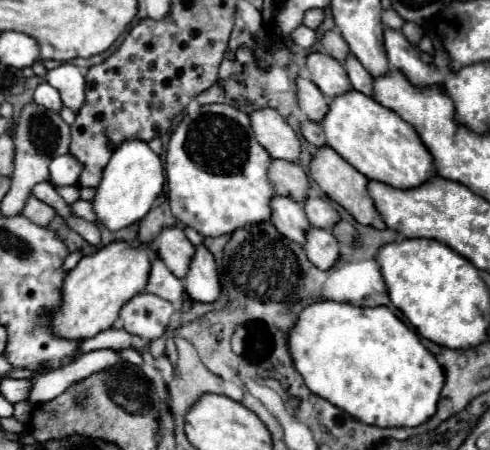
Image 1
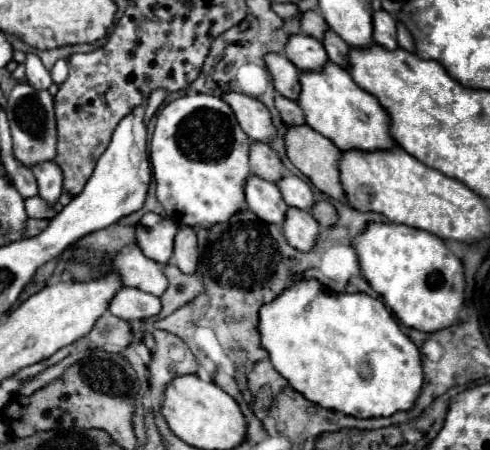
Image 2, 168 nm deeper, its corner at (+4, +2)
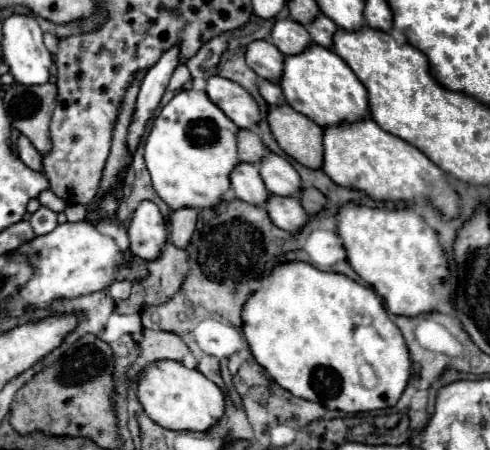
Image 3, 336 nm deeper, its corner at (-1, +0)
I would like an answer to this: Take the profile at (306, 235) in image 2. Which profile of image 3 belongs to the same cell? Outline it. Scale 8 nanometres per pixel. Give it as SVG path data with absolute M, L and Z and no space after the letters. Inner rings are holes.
M270 195L264 203L264 209L268 211L274 225L278 225L280 229L298 231L308 221L306 211L304 211L304 207L300 205L300 201L296 197Z

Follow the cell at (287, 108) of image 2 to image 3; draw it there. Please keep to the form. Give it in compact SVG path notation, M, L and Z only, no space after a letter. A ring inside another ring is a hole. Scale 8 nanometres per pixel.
M260 81L258 83L258 91L260 91L260 95L264 97L264 101L268 103L268 105L282 105L282 103L286 103L286 99L282 97L282 89L278 89L278 83L274 83L274 81Z

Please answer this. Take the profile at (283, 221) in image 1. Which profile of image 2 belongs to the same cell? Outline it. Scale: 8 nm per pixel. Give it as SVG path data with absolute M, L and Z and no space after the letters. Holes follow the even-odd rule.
M251 175L245 185L245 197L249 203L249 209L263 219L265 223L281 225L285 219L285 211L289 205L285 199L281 199L281 191L275 183L269 183L257 175Z

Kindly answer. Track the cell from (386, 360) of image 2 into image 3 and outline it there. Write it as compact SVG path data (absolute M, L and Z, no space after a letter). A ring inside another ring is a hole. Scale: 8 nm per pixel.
M278 263L266 277L262 277L260 287L242 307L242 333L256 363L264 367L280 387L294 397L322 403L344 413L392 407L410 379L410 351L378 295L370 287L364 287L342 273L320 271L310 263Z

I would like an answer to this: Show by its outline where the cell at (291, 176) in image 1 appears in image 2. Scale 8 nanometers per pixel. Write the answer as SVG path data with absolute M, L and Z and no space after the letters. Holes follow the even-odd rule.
M253 143L249 153L249 165L253 175L277 183L285 177L285 167L279 159L279 155L267 145L267 143Z

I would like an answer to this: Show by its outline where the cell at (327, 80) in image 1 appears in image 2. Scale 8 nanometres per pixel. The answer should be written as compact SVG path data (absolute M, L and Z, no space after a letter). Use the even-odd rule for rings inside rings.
M293 35L285 45L285 57L299 69L299 71L321 71L323 65L329 63L327 51L321 41L309 35Z

